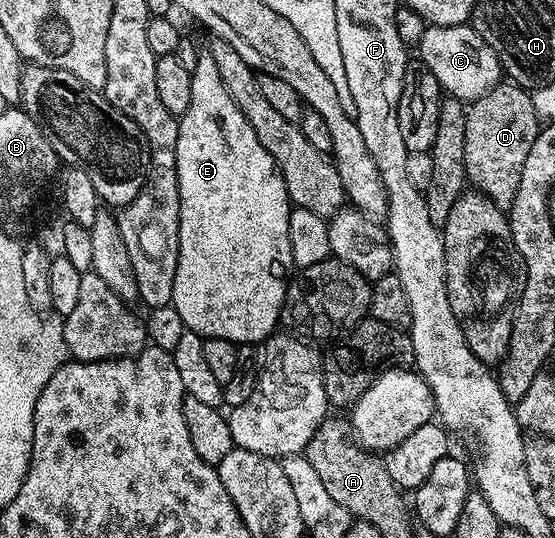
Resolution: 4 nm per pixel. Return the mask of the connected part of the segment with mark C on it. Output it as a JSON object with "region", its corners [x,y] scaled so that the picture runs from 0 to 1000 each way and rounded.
{"region":[[[769,48],[764,69],[750,82],[750,95],[760,100],[759,123],[769,125],[798,171],[818,184],[852,188],[868,182],[906,152],[908,134],[894,99],[861,67],[852,48]]]}

